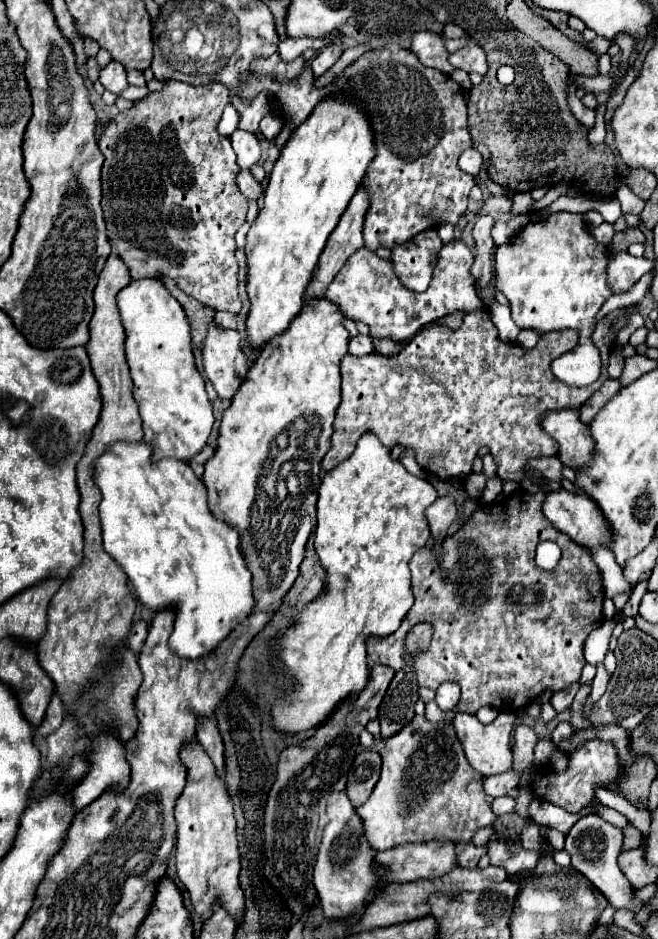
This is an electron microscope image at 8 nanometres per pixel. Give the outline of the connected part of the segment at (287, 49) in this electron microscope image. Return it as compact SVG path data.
M288 37L288 41L284 39L284 41L280 41L280 45L278 45L278 53L280 53L280 59L282 61L286 61L286 63L292 63L292 61L296 61L300 55L302 55L302 51L306 51L306 49L322 49L324 47L324 43L320 43L320 41L310 41L310 39L300 39L300 41L296 41L296 39L290 39Z

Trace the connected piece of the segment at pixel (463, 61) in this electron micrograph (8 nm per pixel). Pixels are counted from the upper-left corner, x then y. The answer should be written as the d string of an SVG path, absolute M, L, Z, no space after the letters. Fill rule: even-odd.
M470 41L464 49L452 53L450 63L456 69L462 69L468 74L486 75L486 71L488 71L487 55L484 53L484 49L480 49L480 45L476 45L474 41Z

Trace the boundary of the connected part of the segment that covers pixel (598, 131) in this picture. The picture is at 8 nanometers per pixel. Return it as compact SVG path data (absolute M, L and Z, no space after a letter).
M606 103L598 105L598 109L596 109L596 125L594 125L594 127L590 129L590 133L588 133L588 141L590 141L590 145L598 145L598 143L604 143L604 137L606 137L604 109L606 109Z

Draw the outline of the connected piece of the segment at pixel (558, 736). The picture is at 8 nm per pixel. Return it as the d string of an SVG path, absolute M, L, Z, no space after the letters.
M564 721L564 723L556 725L556 729L554 729L554 733L552 733L552 741L554 741L554 745L560 745L562 741L570 739L574 733L576 733L576 729Z

